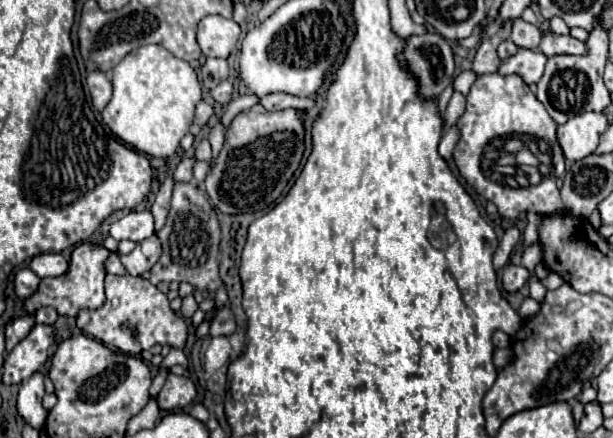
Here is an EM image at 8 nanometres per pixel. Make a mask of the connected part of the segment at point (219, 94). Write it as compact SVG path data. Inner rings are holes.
M223 81L219 83L215 89L211 89L211 97L221 103L221 105L227 105L231 101L231 93L233 93L233 87L229 81Z

